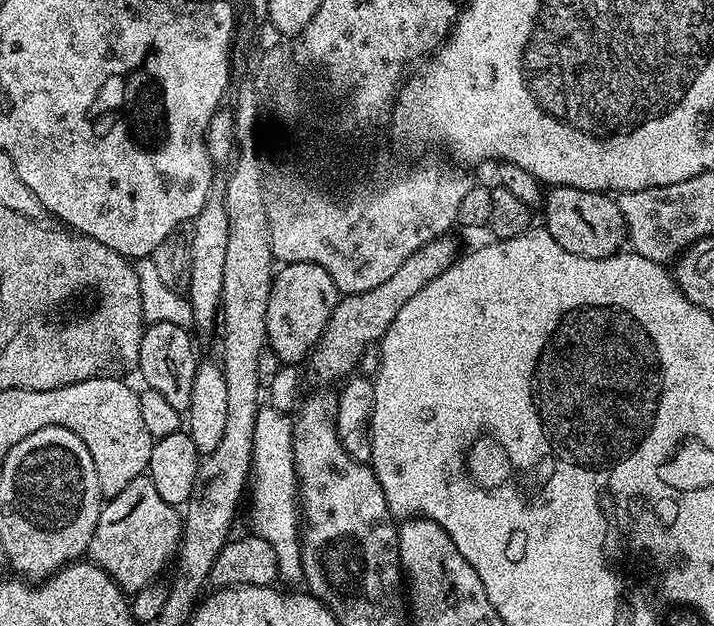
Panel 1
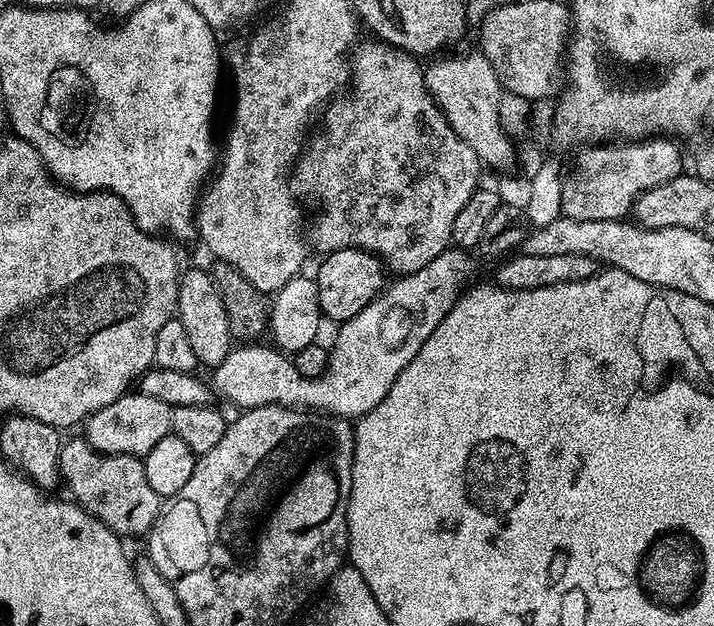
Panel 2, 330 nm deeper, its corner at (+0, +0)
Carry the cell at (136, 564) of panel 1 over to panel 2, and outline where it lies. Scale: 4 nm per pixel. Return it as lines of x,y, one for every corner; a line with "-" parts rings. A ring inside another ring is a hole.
65,439
60,446
60,475
63,483
68,484
71,499
85,508
90,515
98,518
111,532
121,538
127,536
140,536
152,531
152,523
160,517
162,511
162,497
146,482
146,470
144,461
138,456
106,456
102,452
96,452
89,446
87,440

